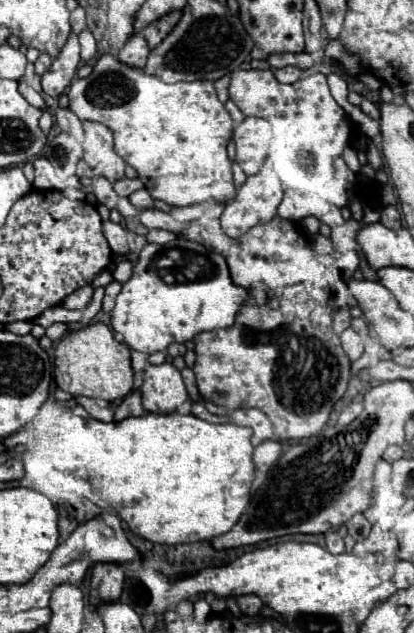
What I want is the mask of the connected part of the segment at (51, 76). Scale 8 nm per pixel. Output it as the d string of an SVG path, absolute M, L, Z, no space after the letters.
M71 33L67 43L63 45L63 51L59 51L59 55L53 59L51 69L47 69L41 75L41 87L45 95L51 97L59 97L67 91L71 79L75 77L75 71L79 67L79 41L77 35Z

